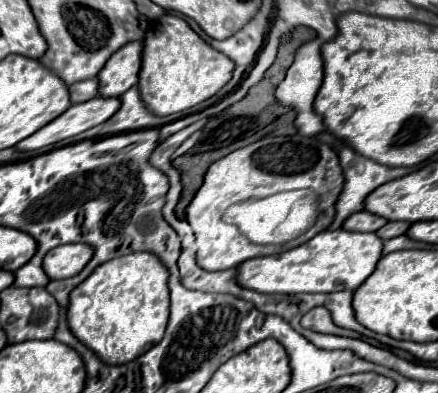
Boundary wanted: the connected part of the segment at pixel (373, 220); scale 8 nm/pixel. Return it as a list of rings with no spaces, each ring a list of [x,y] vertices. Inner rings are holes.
[[[358,211],[344,221],[344,229],[348,229],[348,231],[378,231],[384,223],[386,223],[386,219],[370,213],[370,211]]]

